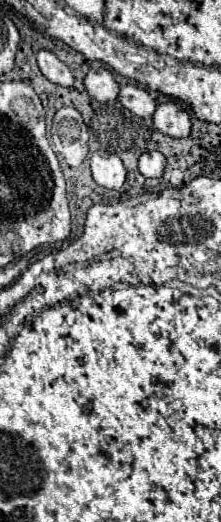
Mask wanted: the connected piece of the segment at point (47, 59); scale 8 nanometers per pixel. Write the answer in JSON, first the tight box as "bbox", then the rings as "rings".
{"bbox":[37,50,73,88],"rings":[[[41,50],[41,52],[37,54],[37,64],[39,64],[41,74],[43,74],[49,82],[53,82],[53,84],[57,84],[57,86],[65,86],[65,88],[69,88],[69,86],[73,84],[73,74],[71,74],[71,70],[69,70],[55,54],[51,54],[49,50]]]}

